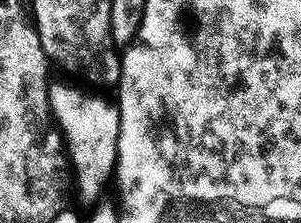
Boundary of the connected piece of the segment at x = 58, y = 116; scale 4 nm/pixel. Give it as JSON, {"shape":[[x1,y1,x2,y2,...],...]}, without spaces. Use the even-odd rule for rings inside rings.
{"shape":[[55,80,50,87,50,111,53,120,64,134,66,151,76,178,76,193,82,201,94,203,103,196,102,188,111,184,118,164,118,132,120,115,113,100,93,97,74,85]]}

